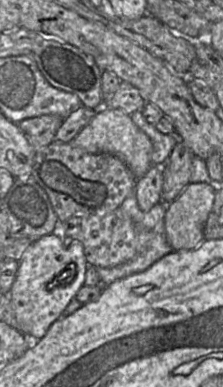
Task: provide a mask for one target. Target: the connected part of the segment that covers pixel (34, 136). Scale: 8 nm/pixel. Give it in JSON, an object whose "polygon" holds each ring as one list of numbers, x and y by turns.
{"polygon":[[42,115,24,119,18,125,35,151,38,151,55,140,56,132,63,120,58,115]]}

